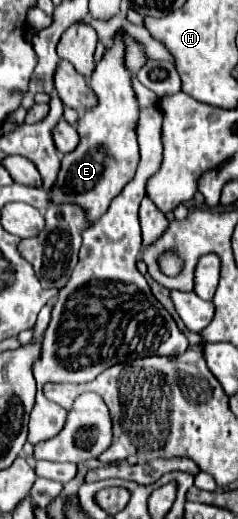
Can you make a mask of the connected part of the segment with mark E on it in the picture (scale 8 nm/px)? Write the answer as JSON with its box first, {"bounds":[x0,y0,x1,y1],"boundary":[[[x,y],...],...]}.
{"bounds":[50,29,138,221],"boundary":[[[118,29],[112,45],[106,49],[104,57],[96,65],[92,73],[90,87],[98,97],[98,107],[86,111],[78,119],[78,133],[80,133],[80,143],[78,147],[64,155],[62,159],[62,169],[58,173],[58,181],[54,189],[50,191],[52,203],[74,203],[78,201],[80,207],[86,209],[88,221],[100,219],[106,211],[108,205],[128,181],[132,181],[138,165],[138,143],[136,143],[136,117],[138,117],[138,101],[136,93],[132,87],[132,73],[124,65],[124,55],[126,55],[126,43],[122,39],[124,29]]]}

